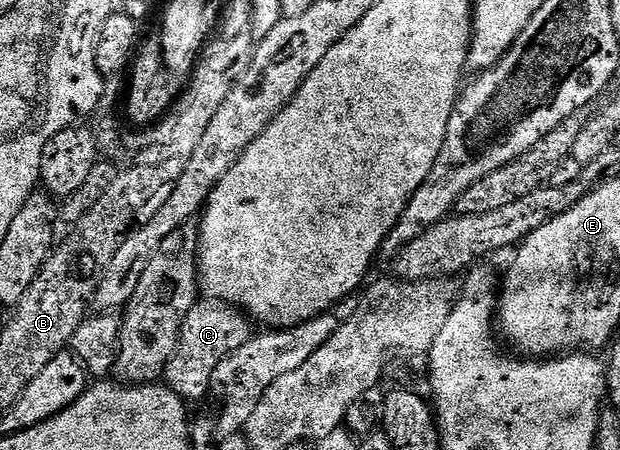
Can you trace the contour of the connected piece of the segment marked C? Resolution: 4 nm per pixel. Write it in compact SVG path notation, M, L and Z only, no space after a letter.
M199 303L186 315L178 337L178 349L164 371L164 382L179 397L193 403L210 394L213 372L225 357L241 347L253 334L250 318L238 308L220 303Z

